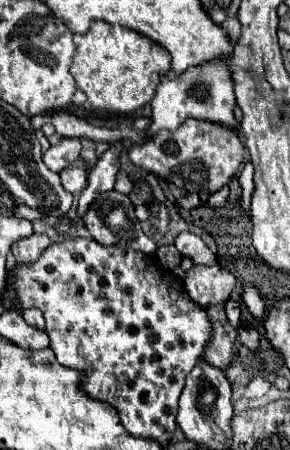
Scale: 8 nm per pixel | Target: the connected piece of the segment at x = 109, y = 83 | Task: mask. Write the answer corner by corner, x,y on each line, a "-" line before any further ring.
94,20
90,24
90,30
80,36
76,44
76,56
70,68
76,84
88,96
88,102
96,110
106,110
114,114
132,114
132,112
138,112
144,104
148,104
156,94
160,78
168,70
170,70
170,52
166,48
162,50
160,44
156,44
154,40
148,40
148,36
140,36
138,32
124,30
122,26
108,24
104,20

